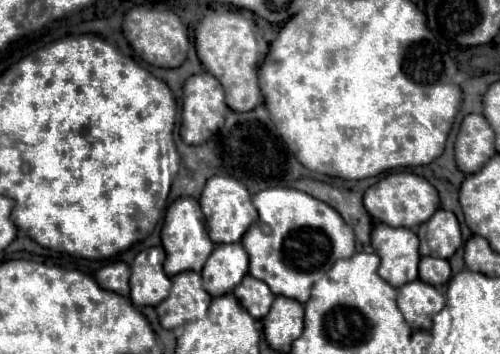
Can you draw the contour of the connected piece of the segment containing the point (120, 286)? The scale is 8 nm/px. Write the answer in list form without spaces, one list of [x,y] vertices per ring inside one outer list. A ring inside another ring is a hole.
[[[118,260],[112,264],[106,264],[104,268],[100,268],[100,272],[96,274],[96,282],[106,288],[112,290],[116,294],[128,296],[130,288],[128,288],[128,278],[130,278],[130,268],[126,262]]]

